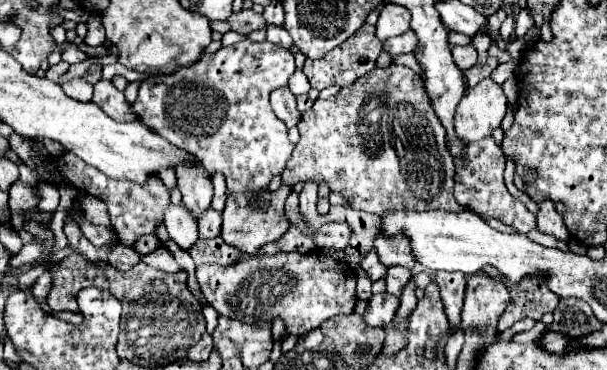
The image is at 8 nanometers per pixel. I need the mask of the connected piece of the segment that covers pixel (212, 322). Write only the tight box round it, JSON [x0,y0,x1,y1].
[202,305,219,335]

